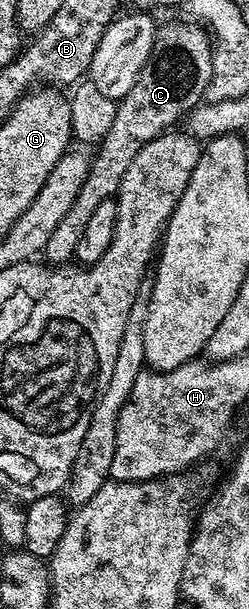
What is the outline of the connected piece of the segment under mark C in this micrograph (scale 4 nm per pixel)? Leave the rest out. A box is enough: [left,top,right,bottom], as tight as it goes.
[44,20,212,267]

